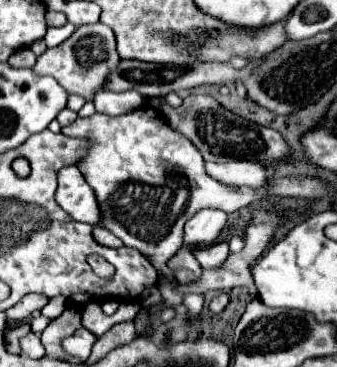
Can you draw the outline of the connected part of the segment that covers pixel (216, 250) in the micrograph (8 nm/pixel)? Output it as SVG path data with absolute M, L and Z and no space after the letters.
M218 241L218 243L210 243L204 247L196 247L192 253L198 259L198 263L208 269L208 267L220 267L220 263L224 263L224 259L228 257L228 241Z

